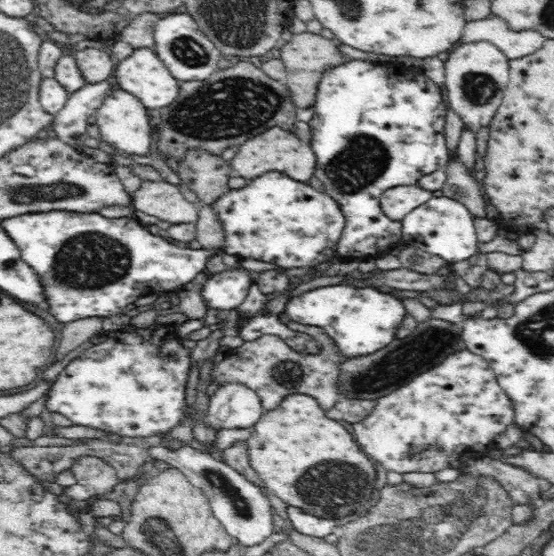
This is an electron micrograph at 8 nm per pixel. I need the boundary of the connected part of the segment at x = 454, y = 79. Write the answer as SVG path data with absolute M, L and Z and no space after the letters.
M467 42L455 46L444 60L447 104L458 114L464 126L473 132L490 126L492 118L502 104L504 88L510 77L510 59L491 42Z

